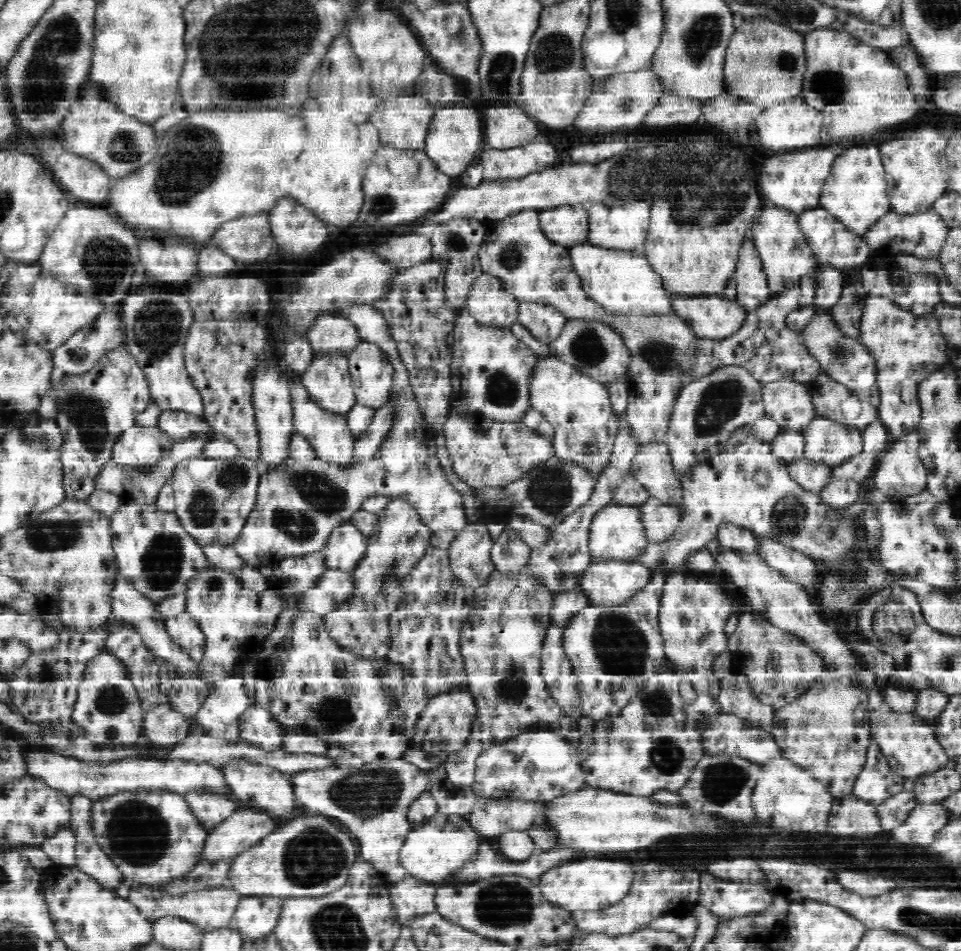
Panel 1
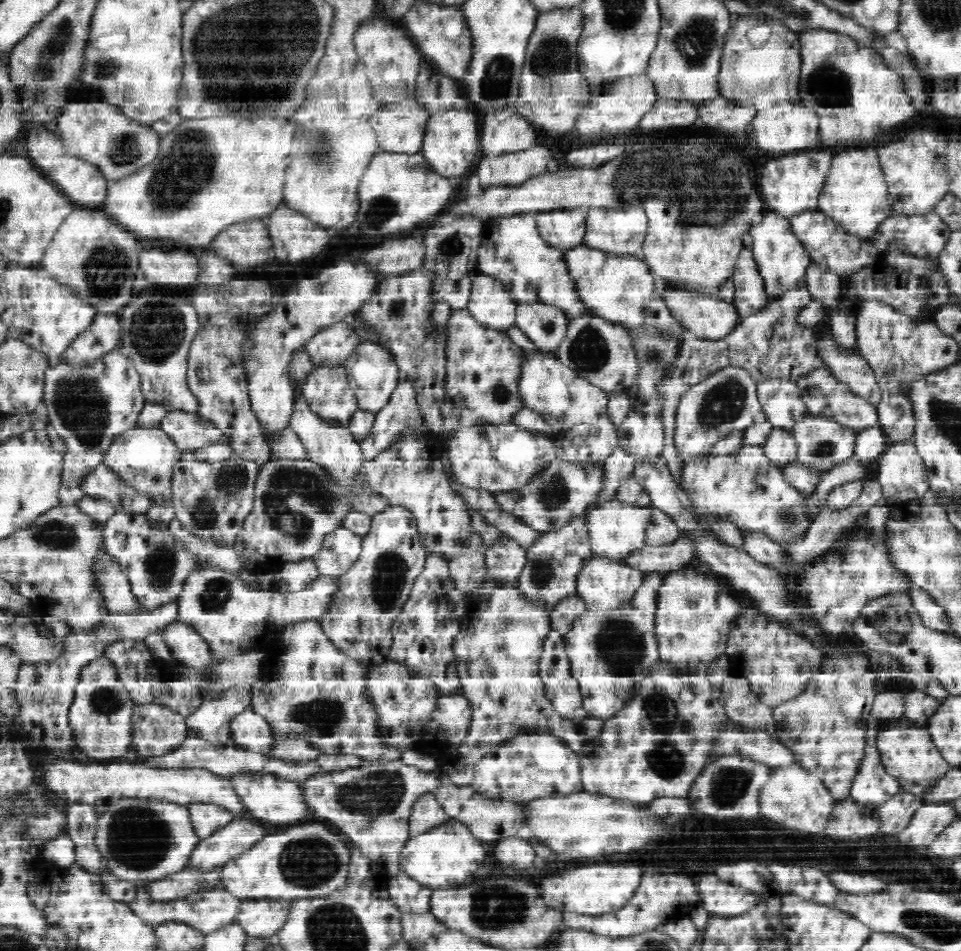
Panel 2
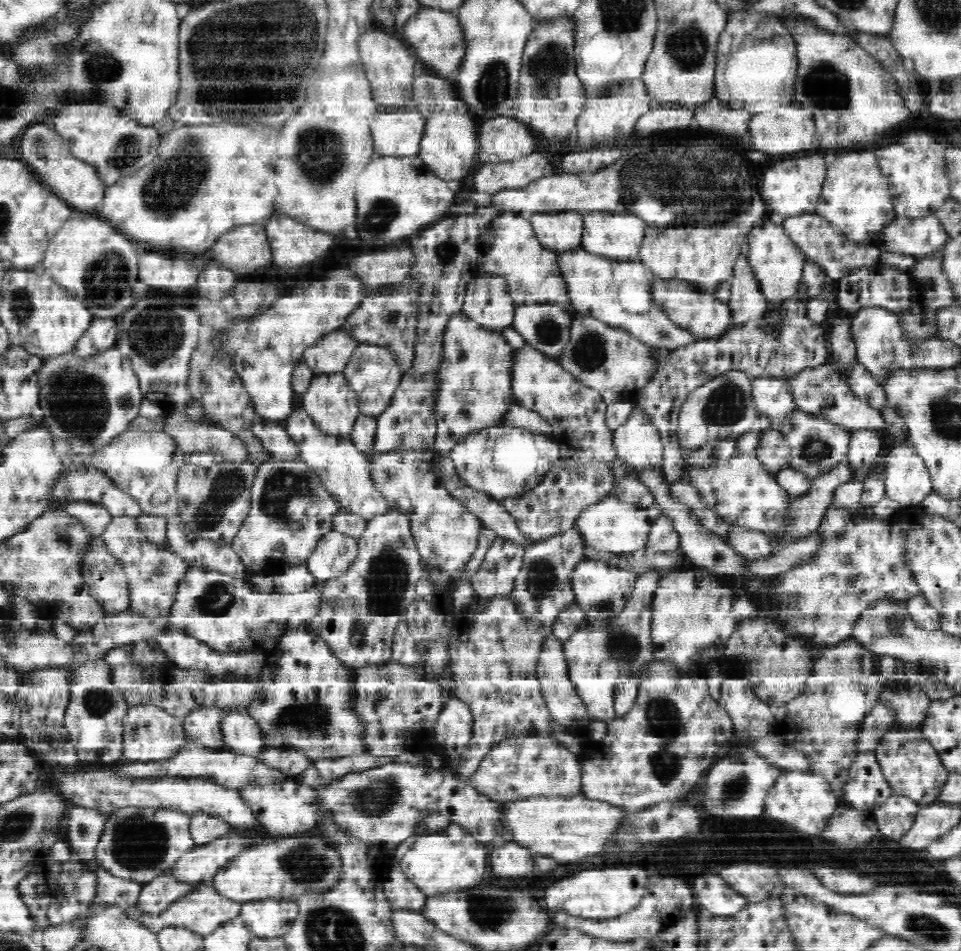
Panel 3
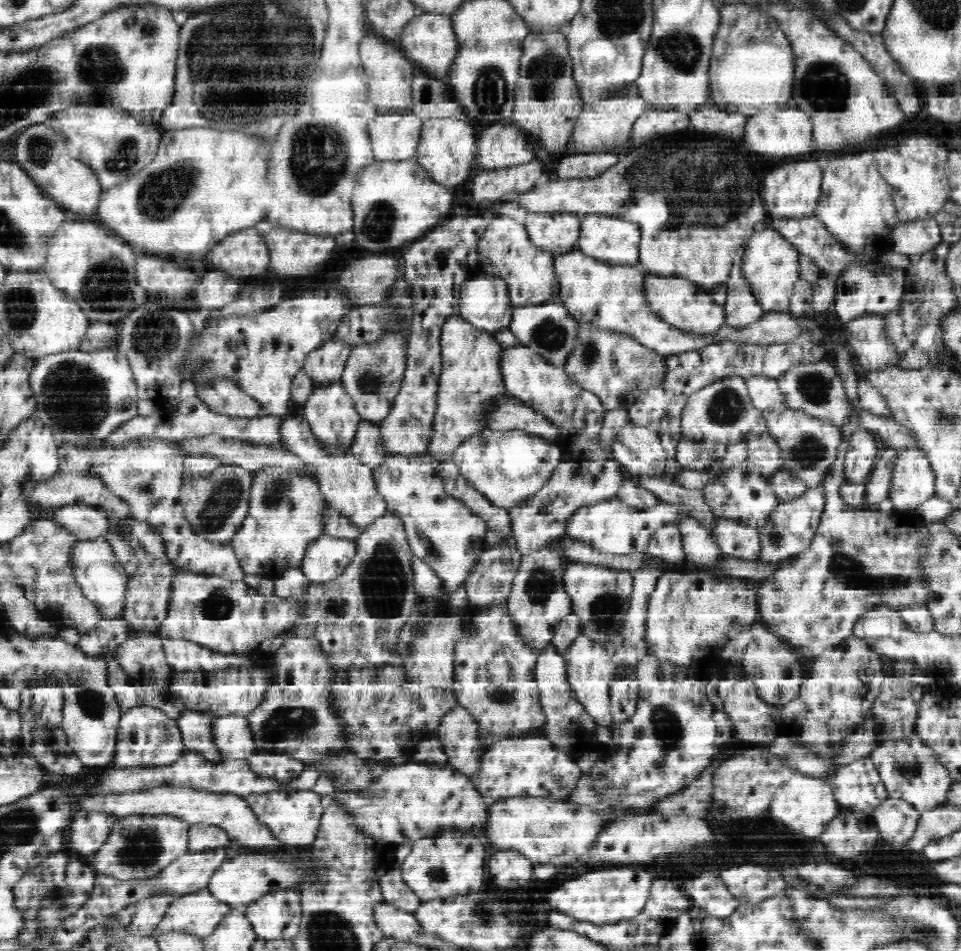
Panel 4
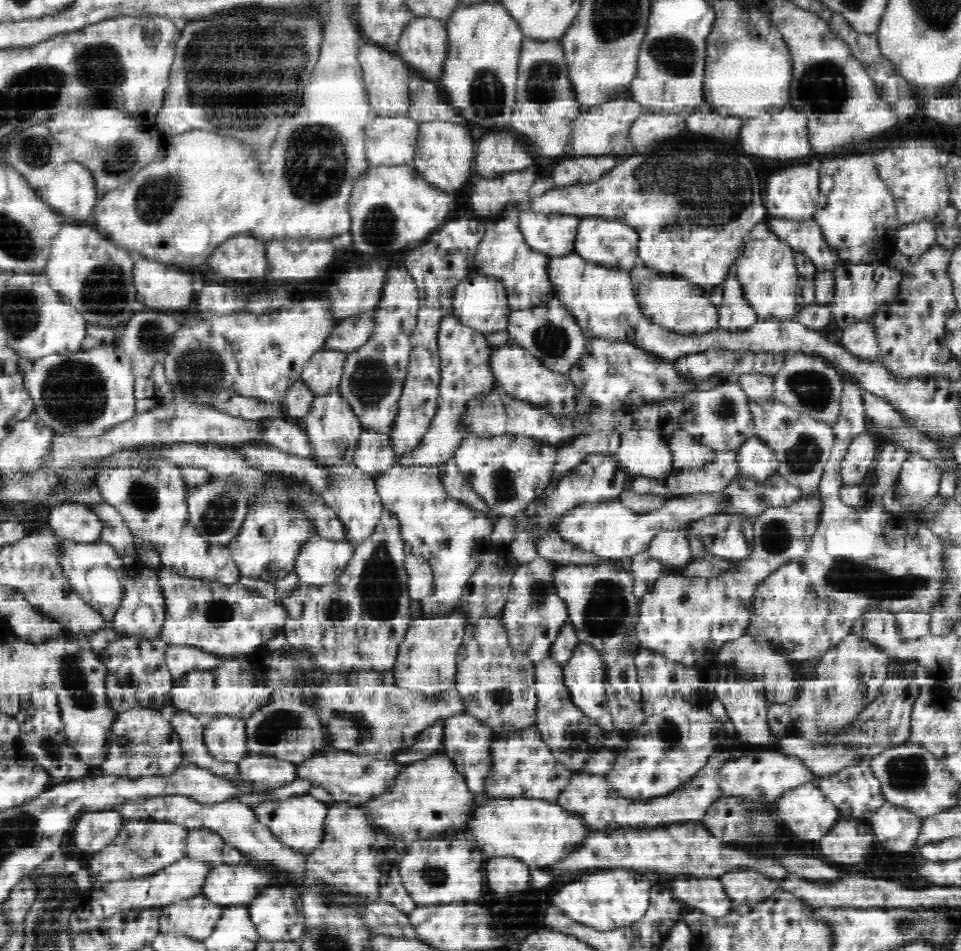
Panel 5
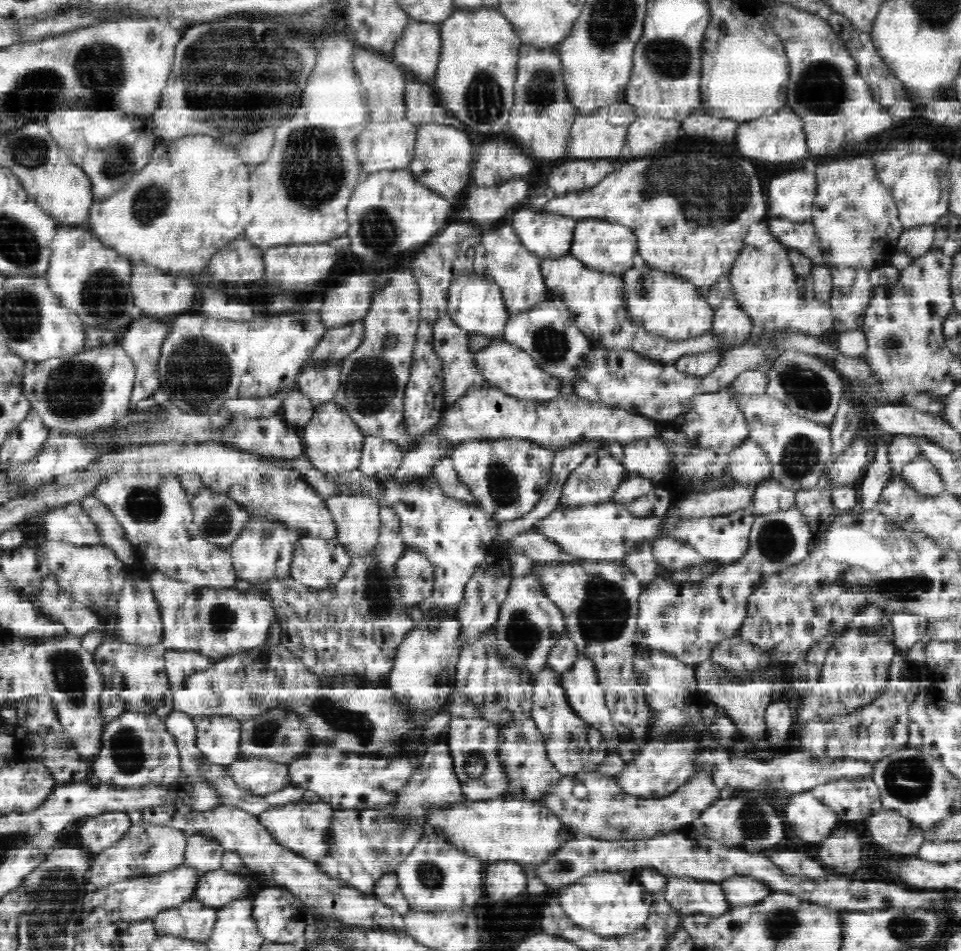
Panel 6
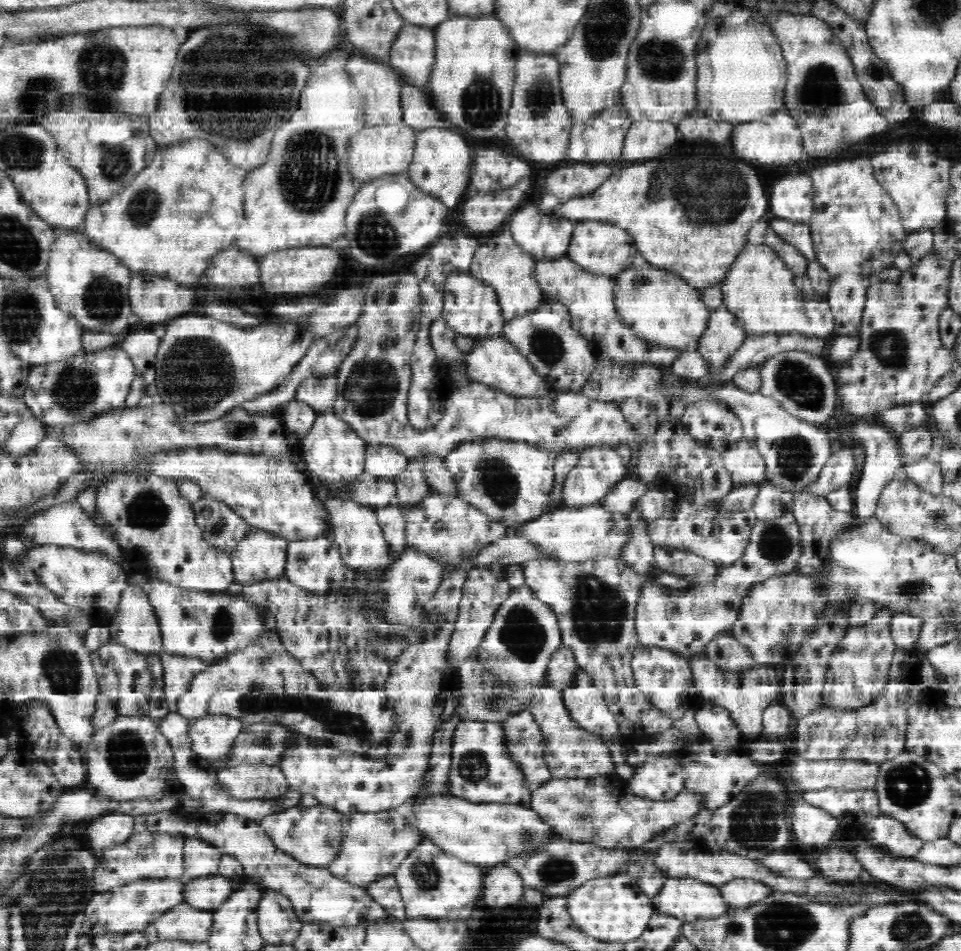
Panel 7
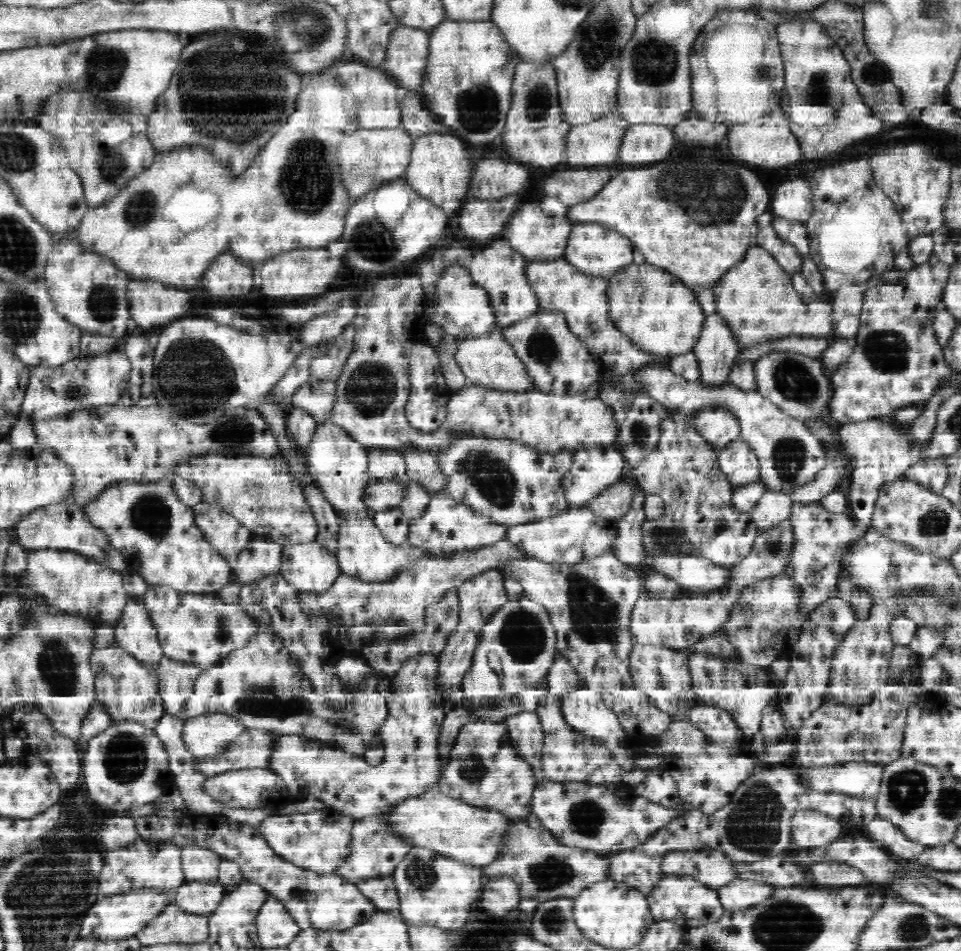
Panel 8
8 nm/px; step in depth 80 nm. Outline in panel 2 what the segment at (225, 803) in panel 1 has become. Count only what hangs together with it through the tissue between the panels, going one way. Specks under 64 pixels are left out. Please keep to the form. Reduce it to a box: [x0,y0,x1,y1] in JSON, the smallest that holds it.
[189,802,235,838]

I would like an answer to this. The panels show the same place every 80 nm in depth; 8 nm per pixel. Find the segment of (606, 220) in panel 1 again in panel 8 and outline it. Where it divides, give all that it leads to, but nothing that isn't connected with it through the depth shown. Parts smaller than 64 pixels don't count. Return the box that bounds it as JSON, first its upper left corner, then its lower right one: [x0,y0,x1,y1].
[562,222,634,277]

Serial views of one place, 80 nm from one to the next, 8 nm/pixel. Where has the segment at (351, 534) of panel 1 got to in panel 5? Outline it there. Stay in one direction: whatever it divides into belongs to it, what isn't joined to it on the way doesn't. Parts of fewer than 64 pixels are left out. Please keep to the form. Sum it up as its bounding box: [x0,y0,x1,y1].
[295,536,355,586]

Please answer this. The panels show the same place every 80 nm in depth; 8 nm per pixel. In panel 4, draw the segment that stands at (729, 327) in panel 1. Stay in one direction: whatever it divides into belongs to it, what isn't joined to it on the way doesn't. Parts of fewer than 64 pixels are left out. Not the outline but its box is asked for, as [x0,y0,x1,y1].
[646,274,728,337]

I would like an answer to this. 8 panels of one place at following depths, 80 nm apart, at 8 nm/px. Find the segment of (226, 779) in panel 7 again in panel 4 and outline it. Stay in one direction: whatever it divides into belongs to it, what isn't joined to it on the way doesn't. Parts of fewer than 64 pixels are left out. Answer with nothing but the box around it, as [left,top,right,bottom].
[249,751,307,784]

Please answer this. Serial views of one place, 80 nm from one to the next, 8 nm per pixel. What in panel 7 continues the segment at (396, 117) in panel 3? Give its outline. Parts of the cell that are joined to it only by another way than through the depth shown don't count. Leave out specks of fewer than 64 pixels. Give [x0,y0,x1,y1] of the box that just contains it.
[350,122,417,182]

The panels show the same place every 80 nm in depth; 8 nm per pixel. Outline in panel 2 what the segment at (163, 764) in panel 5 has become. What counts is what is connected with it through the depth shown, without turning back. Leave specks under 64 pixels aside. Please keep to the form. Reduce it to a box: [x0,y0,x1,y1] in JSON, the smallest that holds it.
[129,704,188,759]

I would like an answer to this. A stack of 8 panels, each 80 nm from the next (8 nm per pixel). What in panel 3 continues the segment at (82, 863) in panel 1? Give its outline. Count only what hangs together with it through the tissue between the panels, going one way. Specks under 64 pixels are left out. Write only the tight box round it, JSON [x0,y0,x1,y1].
[65,806,105,869]

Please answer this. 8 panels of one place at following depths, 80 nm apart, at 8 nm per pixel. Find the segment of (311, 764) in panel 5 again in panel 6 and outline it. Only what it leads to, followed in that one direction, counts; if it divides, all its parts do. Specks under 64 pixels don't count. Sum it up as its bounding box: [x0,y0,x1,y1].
[289,745,421,810]

